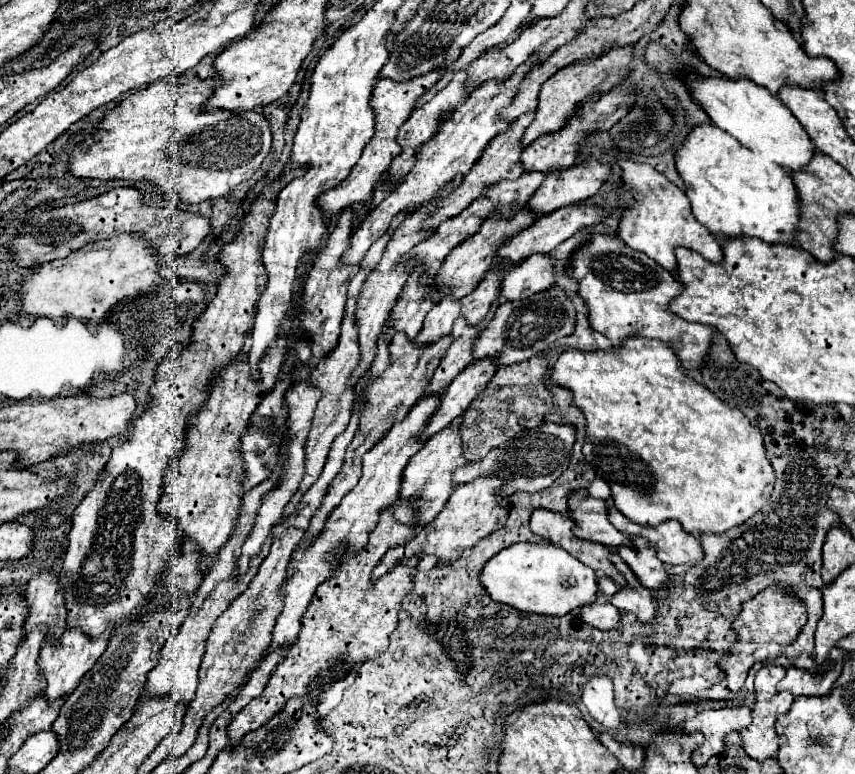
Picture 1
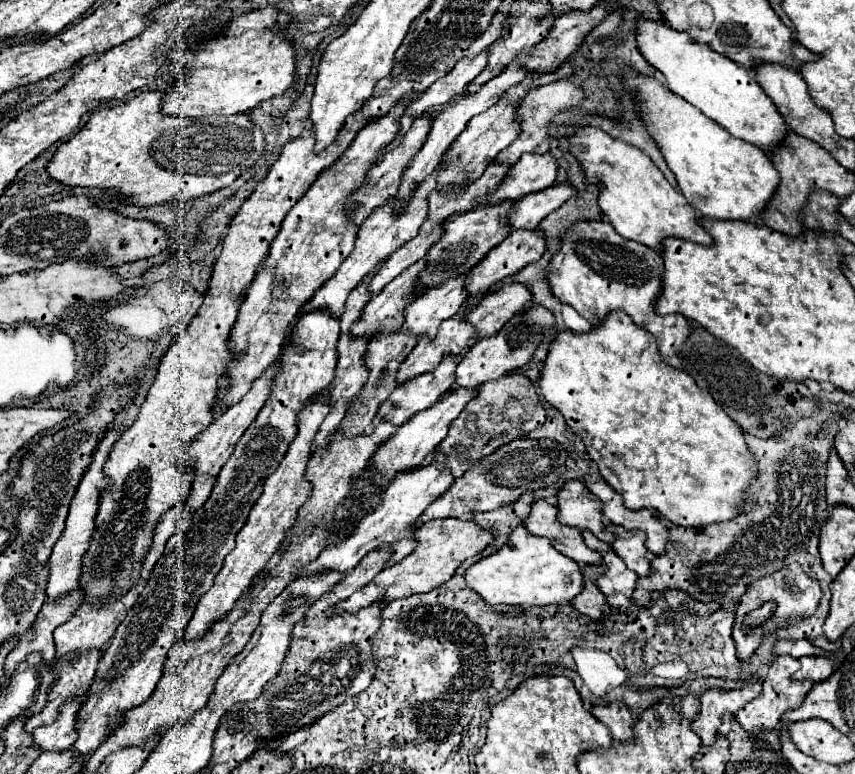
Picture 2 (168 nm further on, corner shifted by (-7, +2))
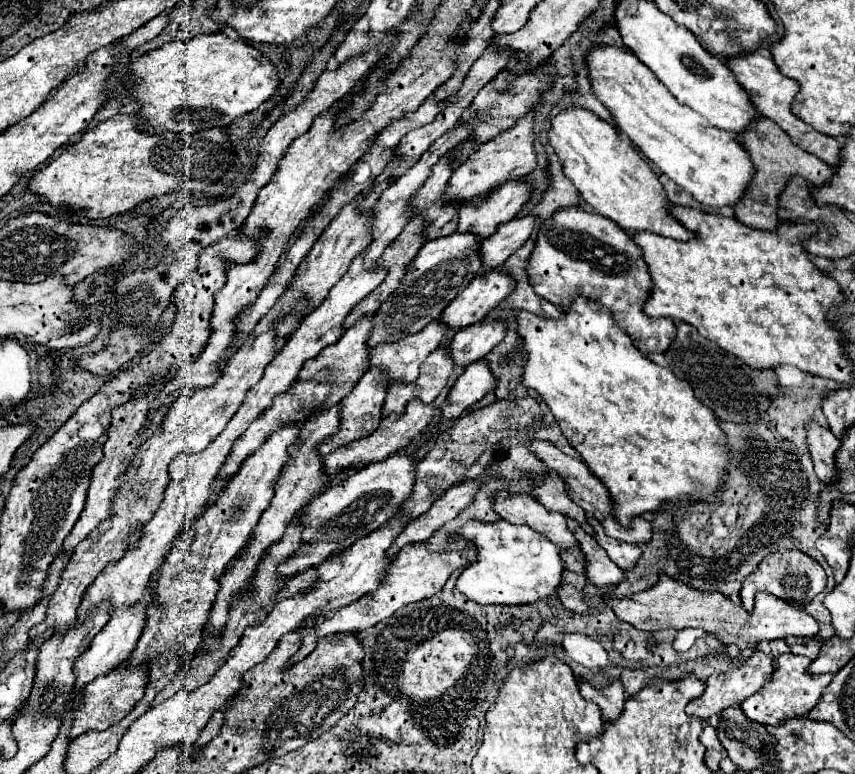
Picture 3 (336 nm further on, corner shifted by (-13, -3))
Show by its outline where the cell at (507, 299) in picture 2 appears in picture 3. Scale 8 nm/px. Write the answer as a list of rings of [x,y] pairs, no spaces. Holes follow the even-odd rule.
[[[483,320],[467,328],[461,328],[453,342],[447,346],[453,354],[453,362],[469,366],[475,360],[485,358],[507,334],[507,320]]]

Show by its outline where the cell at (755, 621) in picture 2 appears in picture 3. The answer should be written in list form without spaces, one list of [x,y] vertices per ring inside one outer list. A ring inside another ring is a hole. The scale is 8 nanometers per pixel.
[[[661,576],[657,586],[633,594],[631,598],[607,598],[607,604],[613,608],[617,618],[633,624],[639,630],[663,630],[663,628],[705,628],[717,636],[723,644],[737,644],[741,650],[755,650],[765,640],[777,640],[787,636],[805,636],[813,638],[819,630],[817,622],[803,610],[793,608],[791,604],[775,598],[771,594],[757,594],[753,614],[747,614],[743,606],[735,606],[729,598],[719,592],[699,592],[687,588],[669,576]]]

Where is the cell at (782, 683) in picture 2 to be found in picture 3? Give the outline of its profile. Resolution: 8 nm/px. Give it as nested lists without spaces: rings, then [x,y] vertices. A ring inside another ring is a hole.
[[[781,654],[777,658],[777,666],[773,672],[773,678],[767,686],[763,686],[763,690],[759,690],[759,694],[753,694],[751,698],[747,698],[747,702],[741,704],[745,716],[757,724],[771,724],[771,726],[779,726],[785,720],[791,718],[799,718],[805,716],[821,698],[823,690],[827,688],[827,684],[833,680],[833,674],[809,674],[807,672],[809,666],[809,658],[805,656],[795,656],[795,654]]]

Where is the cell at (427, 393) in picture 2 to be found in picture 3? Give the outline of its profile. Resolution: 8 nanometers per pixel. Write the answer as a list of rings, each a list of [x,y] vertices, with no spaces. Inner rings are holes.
[[[413,398],[411,402],[407,402],[405,406],[405,412],[401,414],[389,414],[381,420],[379,428],[369,434],[367,438],[361,438],[359,442],[351,442],[347,446],[341,446],[339,450],[331,452],[325,456],[325,470],[327,470],[327,476],[333,478],[339,470],[357,470],[357,468],[363,468],[367,466],[369,462],[379,462],[383,458],[387,458],[387,454],[393,454],[395,450],[403,450],[405,446],[411,444],[413,438],[417,438],[425,428],[427,424],[433,420],[433,414],[435,414],[435,404],[425,404],[421,402],[419,398]]]

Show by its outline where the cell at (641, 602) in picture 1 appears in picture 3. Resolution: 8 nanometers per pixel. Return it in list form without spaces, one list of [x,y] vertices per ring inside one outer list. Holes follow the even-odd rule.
[[[569,520],[569,530],[579,540],[581,552],[587,558],[587,578],[595,586],[617,586],[625,580],[625,572],[605,554],[605,550],[597,544],[593,536],[589,536],[579,522]]]

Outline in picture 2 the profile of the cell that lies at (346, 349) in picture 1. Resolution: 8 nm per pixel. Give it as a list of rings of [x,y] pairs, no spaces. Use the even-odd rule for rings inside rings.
[[[323,391],[323,395],[317,395],[299,413],[299,433],[297,433],[297,437],[289,445],[289,449],[287,449],[283,461],[279,463],[277,471],[267,477],[265,487],[263,487],[263,495],[253,505],[253,509],[249,513],[249,519],[243,525],[243,529],[237,533],[237,545],[235,545],[235,549],[225,557],[225,563],[223,563],[221,571],[217,573],[213,587],[197,603],[197,609],[193,613],[193,619],[191,619],[191,623],[189,623],[183,639],[191,641],[191,639],[203,637],[205,631],[215,621],[219,621],[221,617],[225,617],[233,609],[233,605],[241,597],[241,593],[251,587],[253,577],[261,569],[265,569],[269,557],[273,557],[273,553],[277,551],[277,545],[281,545],[281,541],[285,539],[285,531],[293,525],[293,521],[297,517],[297,509],[305,503],[305,499],[311,493],[311,485],[303,477],[305,477],[307,461],[311,457],[311,441],[313,441],[319,425],[327,417],[327,413],[329,413],[329,395],[327,395],[327,391]]]

